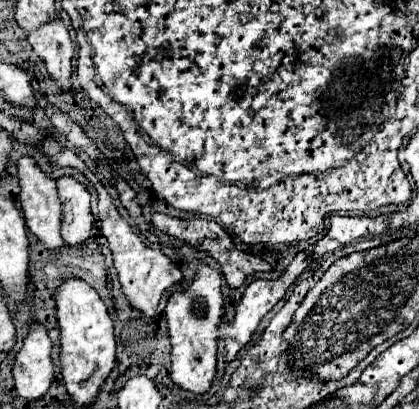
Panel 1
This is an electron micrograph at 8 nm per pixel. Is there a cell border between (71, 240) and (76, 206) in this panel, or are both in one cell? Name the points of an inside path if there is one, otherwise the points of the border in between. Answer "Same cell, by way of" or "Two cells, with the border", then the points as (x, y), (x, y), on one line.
Same cell, by way of (74, 235)

